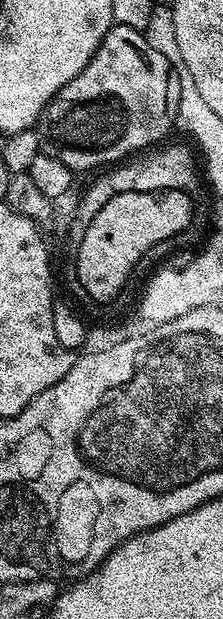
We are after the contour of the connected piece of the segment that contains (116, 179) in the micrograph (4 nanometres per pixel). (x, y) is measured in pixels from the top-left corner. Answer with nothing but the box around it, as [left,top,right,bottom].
[70,143,200,253]

